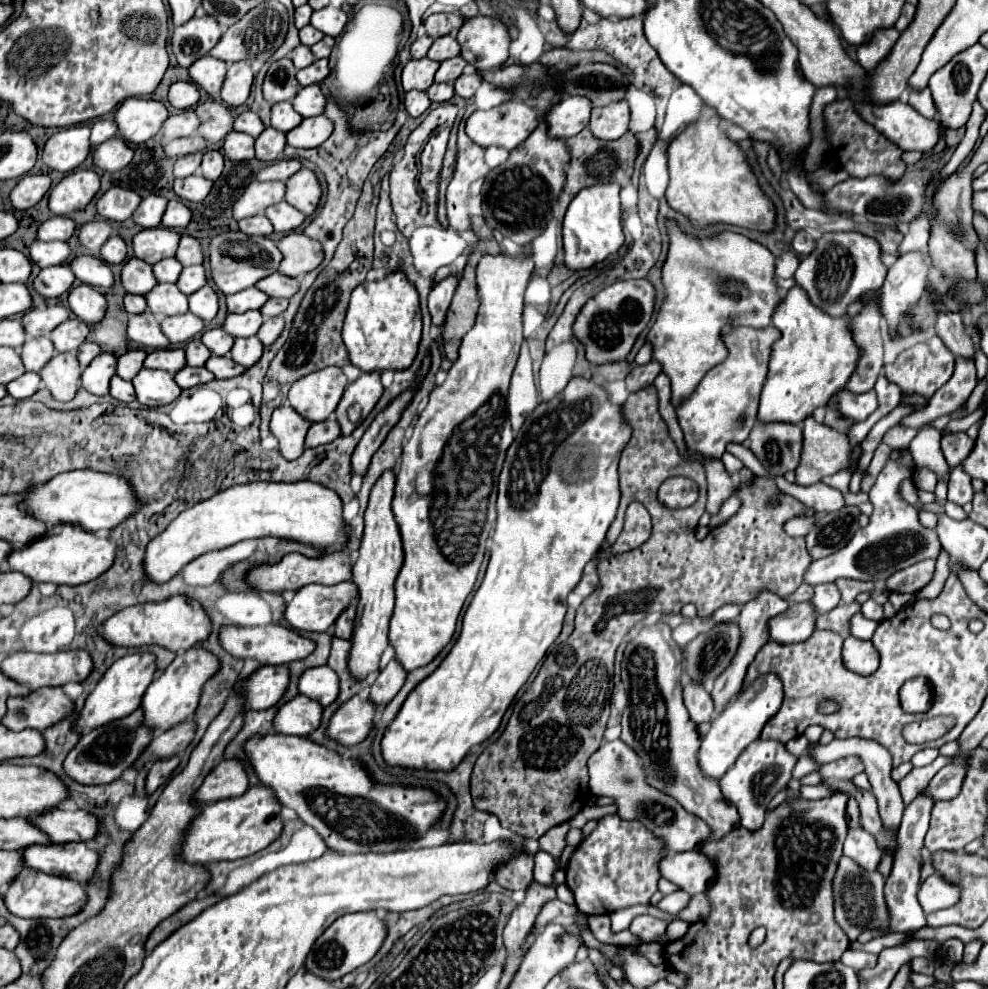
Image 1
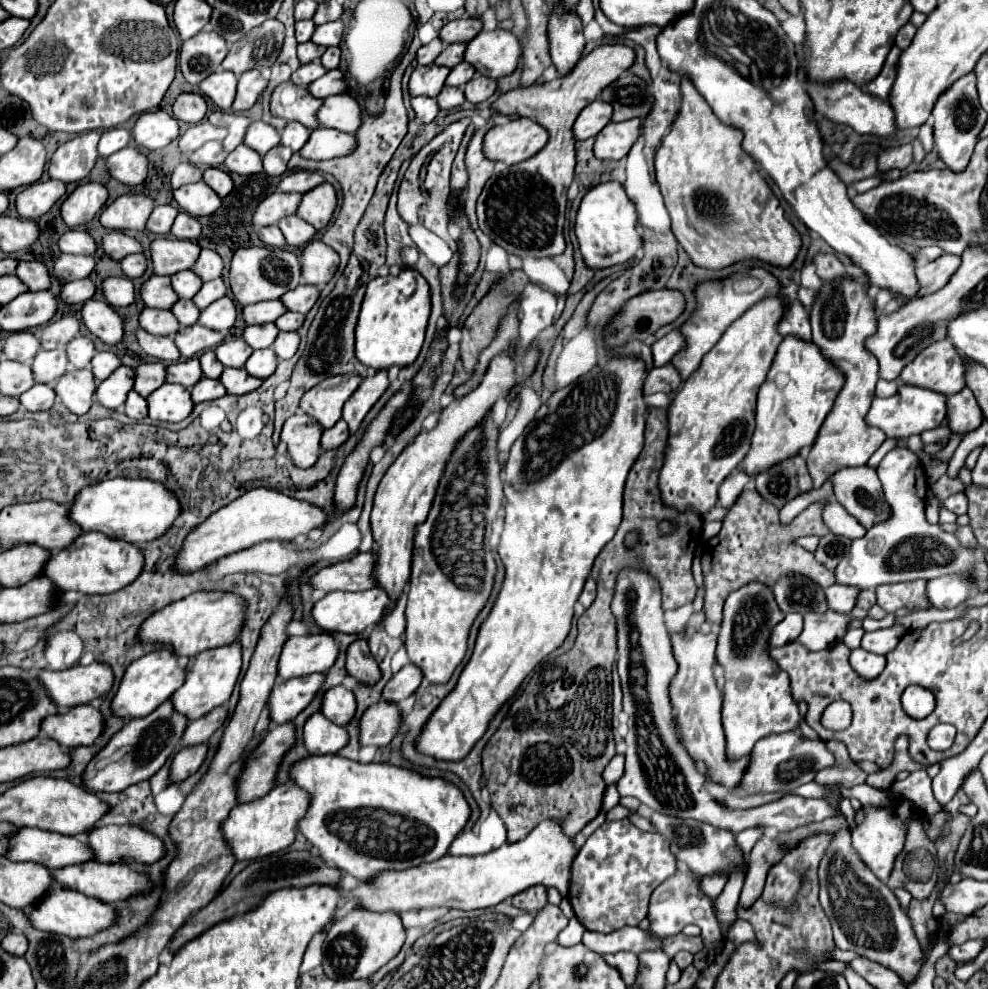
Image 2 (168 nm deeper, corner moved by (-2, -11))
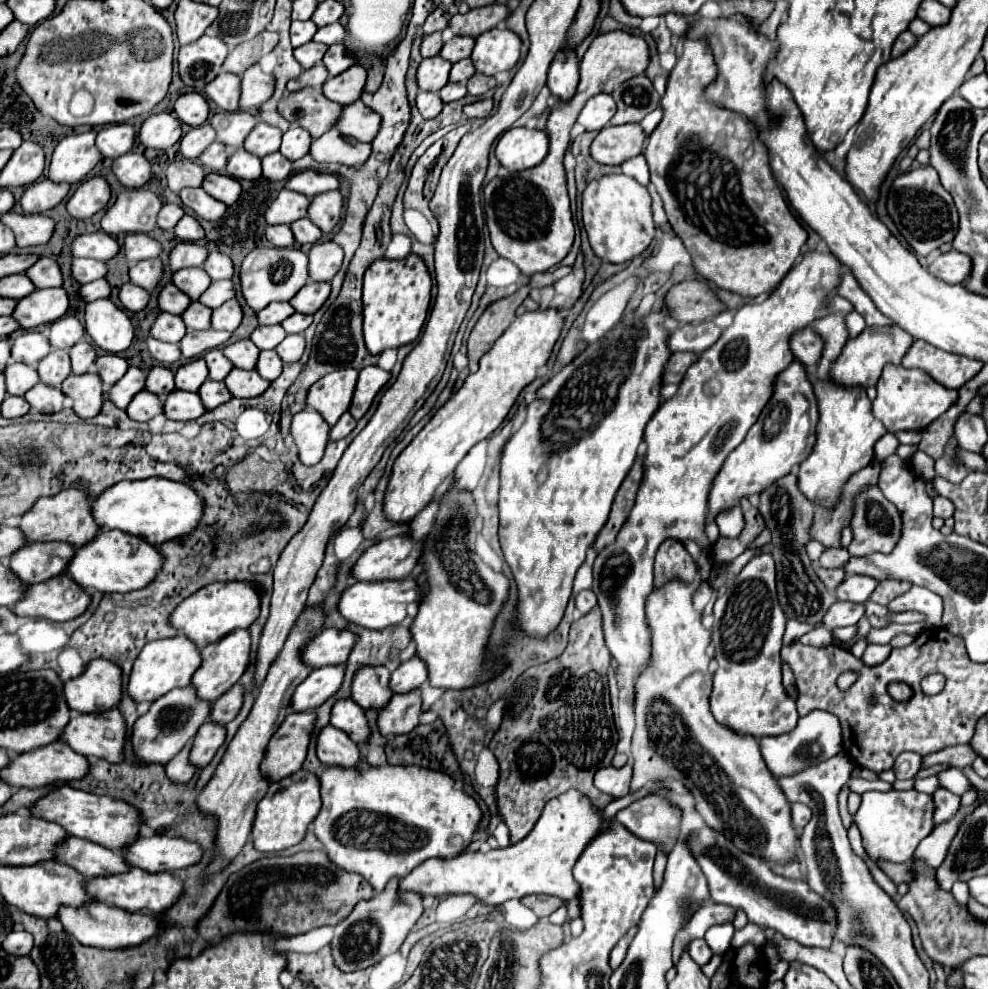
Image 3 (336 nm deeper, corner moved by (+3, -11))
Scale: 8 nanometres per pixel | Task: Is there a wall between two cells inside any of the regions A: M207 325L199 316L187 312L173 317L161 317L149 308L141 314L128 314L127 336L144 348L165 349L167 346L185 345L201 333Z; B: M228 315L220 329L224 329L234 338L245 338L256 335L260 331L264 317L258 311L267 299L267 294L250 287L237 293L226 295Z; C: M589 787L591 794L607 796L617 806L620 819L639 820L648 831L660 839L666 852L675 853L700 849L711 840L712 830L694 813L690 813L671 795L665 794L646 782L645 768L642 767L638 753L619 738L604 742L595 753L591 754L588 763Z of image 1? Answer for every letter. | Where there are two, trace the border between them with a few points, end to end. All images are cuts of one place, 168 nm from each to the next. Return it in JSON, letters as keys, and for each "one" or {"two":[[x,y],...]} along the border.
{"A":{"two":[[160,319],[161,331],[171,344]]},"B":{"two":[[257,310],[250,309],[240,313],[228,313]]},"C":"one"}

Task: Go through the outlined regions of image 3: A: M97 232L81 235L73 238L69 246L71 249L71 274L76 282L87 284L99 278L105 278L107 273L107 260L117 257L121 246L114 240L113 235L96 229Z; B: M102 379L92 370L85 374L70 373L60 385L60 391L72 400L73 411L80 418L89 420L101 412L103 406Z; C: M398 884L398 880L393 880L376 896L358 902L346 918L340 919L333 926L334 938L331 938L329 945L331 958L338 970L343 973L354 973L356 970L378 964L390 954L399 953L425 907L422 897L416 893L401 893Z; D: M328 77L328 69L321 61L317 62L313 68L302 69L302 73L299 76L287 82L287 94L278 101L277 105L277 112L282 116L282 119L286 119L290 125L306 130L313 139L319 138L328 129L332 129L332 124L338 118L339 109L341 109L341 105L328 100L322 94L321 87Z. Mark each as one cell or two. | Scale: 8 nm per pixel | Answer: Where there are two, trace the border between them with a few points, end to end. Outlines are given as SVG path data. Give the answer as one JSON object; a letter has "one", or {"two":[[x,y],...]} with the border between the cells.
{"A":{"two":[[73,257],[94,257],[105,262]]},"B":"one","C":"one","D":{"two":[[320,88],[306,86],[287,93]]}}

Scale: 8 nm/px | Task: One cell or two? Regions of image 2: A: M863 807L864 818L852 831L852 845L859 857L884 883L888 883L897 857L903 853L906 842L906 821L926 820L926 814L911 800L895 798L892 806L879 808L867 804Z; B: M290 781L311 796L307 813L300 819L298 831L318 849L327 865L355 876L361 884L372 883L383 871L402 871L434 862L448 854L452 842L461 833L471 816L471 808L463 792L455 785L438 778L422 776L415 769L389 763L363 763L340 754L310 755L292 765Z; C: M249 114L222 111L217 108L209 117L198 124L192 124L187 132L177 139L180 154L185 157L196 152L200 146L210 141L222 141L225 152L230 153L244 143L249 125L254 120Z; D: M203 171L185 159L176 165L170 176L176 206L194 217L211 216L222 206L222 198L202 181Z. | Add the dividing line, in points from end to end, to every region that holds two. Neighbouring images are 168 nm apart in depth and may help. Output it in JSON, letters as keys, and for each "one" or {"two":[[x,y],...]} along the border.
{"A":"one","B":"one","C":{"two":[[208,117],[207,120],[209,122],[226,130],[226,136],[222,141]]},"D":{"two":[[201,181],[187,183],[173,189]]}}

